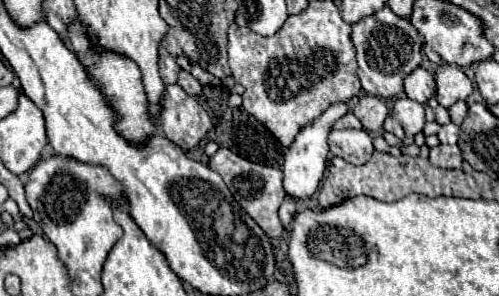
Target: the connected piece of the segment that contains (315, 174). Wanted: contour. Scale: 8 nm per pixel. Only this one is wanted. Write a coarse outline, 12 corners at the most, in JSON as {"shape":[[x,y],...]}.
{"shape":[[333,103],[287,149],[283,189],[307,199],[327,167],[327,135],[349,107]]}

